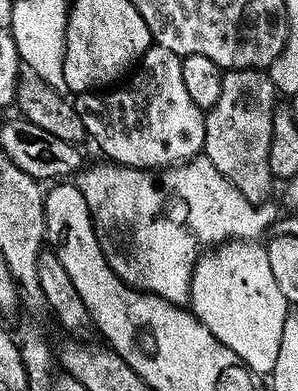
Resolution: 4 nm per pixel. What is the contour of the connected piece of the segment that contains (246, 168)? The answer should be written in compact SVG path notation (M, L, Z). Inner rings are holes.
M229 69L222 79L222 95L218 103L204 115L206 139L203 156L248 201L264 203L274 186L270 169L270 139L274 135L274 111L278 104L278 90L271 76L262 69Z

